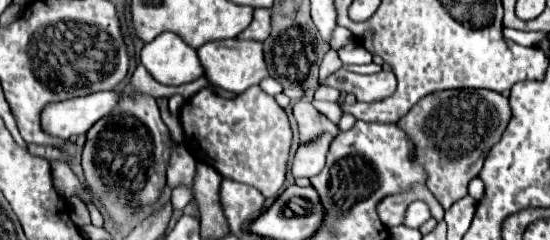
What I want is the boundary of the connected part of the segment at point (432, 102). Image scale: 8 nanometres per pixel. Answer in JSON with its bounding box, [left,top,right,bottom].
[396,90,512,210]

